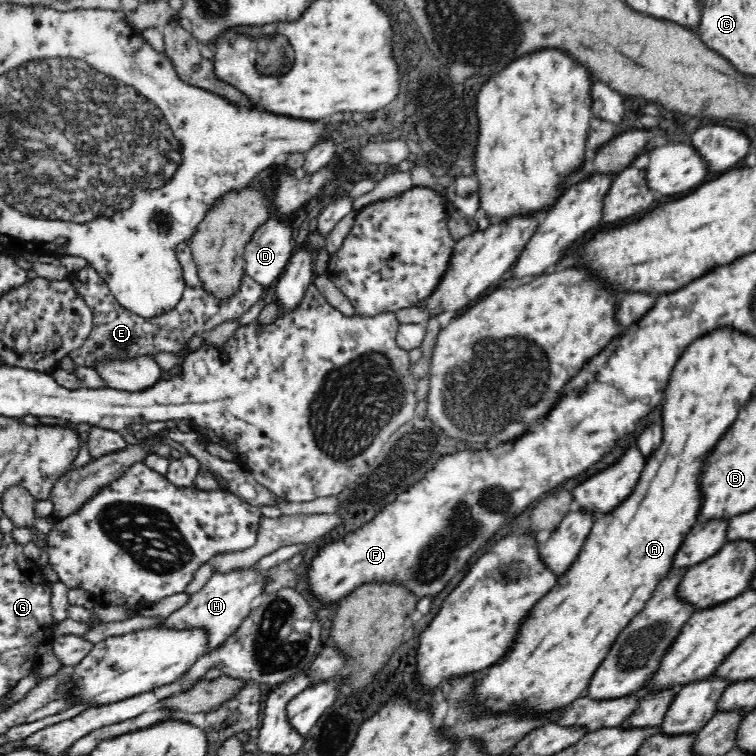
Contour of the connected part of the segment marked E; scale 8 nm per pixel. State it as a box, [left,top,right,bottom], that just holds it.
[69,241,264,367]

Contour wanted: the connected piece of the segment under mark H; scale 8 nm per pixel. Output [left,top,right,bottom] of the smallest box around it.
[163,565,271,652]

